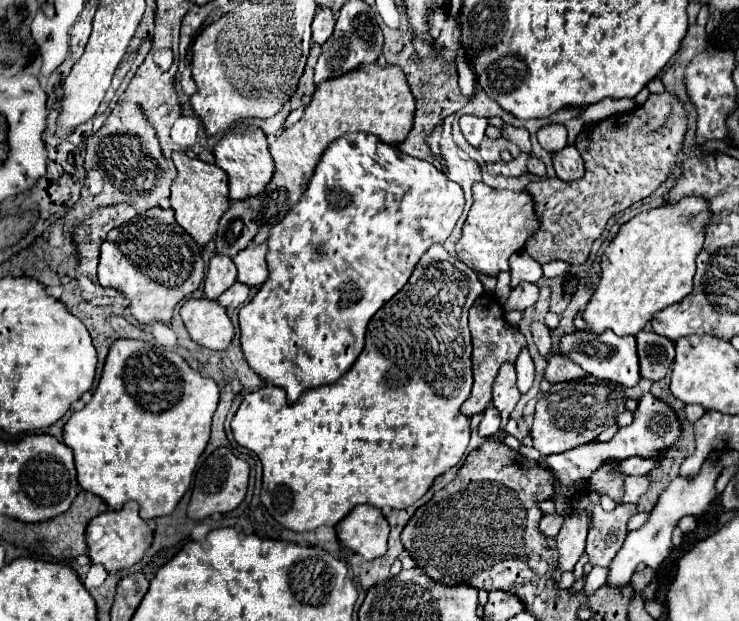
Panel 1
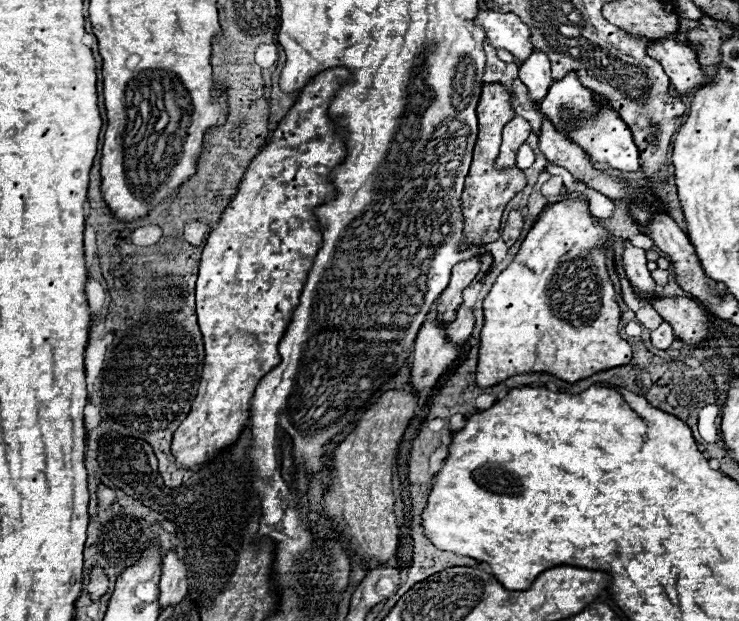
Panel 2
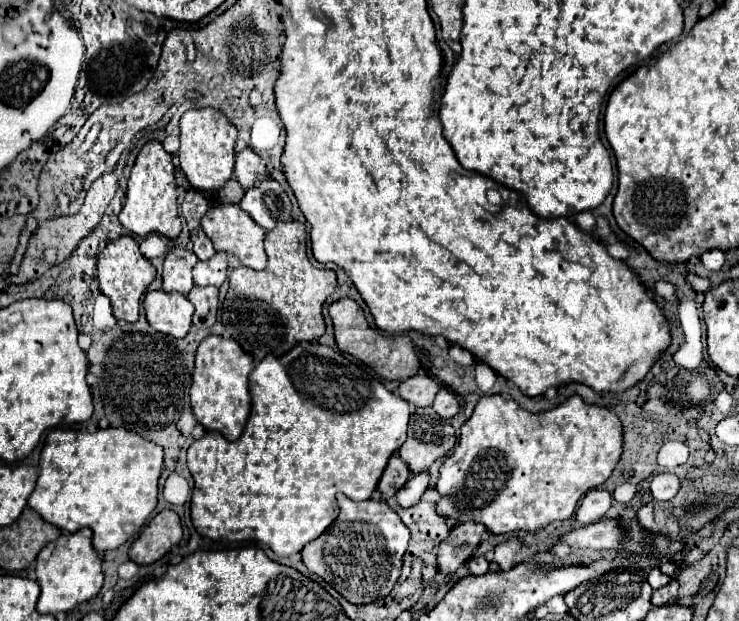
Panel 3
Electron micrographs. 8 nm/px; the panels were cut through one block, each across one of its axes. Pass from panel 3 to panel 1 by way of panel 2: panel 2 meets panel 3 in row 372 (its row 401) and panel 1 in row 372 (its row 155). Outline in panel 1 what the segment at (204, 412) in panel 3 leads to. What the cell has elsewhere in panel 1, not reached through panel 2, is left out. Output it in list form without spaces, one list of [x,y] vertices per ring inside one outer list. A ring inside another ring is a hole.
[[[356,132],[356,134],[346,134],[338,140],[334,140],[322,154],[316,170],[314,170],[314,176],[306,188],[306,192],[302,194],[300,202],[284,216],[284,220],[280,220],[272,230],[270,230],[270,238],[268,238],[268,256],[266,256],[266,262],[268,262],[268,270],[270,270],[270,276],[268,280],[260,286],[258,294],[246,304],[240,308],[240,314],[238,314],[238,324],[240,324],[240,342],[242,342],[242,352],[244,352],[244,358],[248,360],[248,364],[252,366],[254,372],[258,372],[266,382],[270,384],[276,384],[280,388],[286,390],[288,394],[288,402],[296,402],[298,396],[304,392],[304,390],[310,390],[310,388],[316,388],[316,386],[326,386],[326,384],[332,384],[336,382],[342,374],[346,374],[350,370],[350,366],[356,362],[356,358],[360,356],[360,352],[364,350],[364,334],[366,334],[366,326],[370,322],[370,318],[398,292],[402,290],[402,286],[408,282],[412,270],[416,268],[418,260],[422,258],[422,254],[432,246],[432,244],[438,244],[438,242],[444,242],[458,218],[462,216],[464,212],[464,192],[462,188],[448,180],[444,172],[440,172],[434,164],[430,162],[424,162],[420,158],[412,158],[412,156],[406,156],[402,154],[400,150],[384,144],[382,140],[378,140],[376,136],[372,134],[364,134],[364,132]]]

